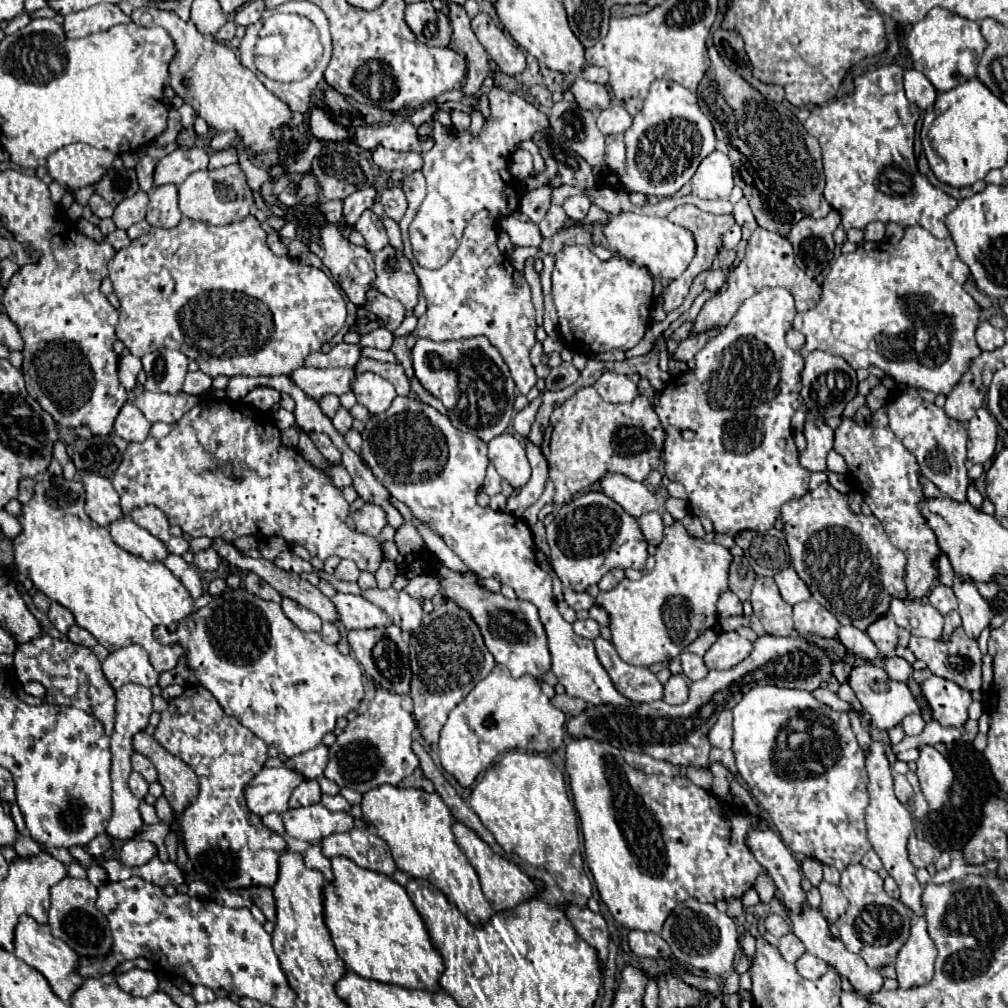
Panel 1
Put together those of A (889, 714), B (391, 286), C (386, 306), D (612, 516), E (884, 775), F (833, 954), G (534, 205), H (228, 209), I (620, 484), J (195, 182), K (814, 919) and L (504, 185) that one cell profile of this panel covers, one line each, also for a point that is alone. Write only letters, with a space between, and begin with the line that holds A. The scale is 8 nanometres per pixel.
A
B
C
D
E
F K
G
H J
I
L

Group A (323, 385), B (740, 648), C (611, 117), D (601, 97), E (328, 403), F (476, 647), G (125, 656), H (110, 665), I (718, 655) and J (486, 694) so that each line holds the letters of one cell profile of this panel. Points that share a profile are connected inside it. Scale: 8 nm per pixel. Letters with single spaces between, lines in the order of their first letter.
A
B I
C
D
E
F
G H
J

